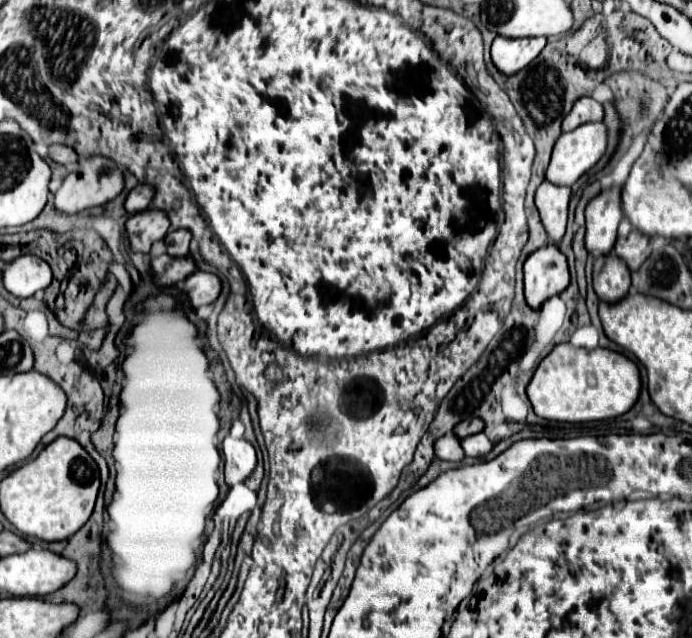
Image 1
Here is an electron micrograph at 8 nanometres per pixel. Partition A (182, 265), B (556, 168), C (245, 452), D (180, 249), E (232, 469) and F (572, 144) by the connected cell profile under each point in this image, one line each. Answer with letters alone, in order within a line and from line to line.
A
B F
C E
D

